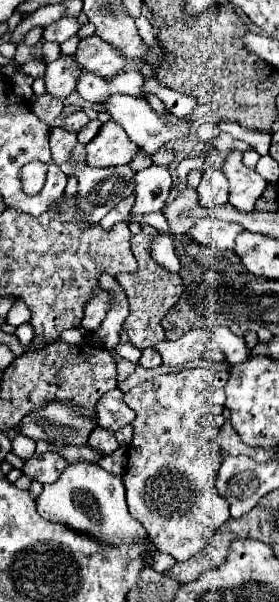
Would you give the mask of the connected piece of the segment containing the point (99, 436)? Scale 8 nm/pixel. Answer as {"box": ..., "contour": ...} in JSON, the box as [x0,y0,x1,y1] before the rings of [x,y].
{"box":[87,428,119,454],"contour":[[[95,428],[93,430],[93,434],[89,436],[89,442],[87,442],[95,452],[99,452],[99,454],[113,454],[117,448],[119,448],[119,444],[117,444],[117,440],[115,440],[115,434],[113,432],[109,432],[109,430],[103,430],[103,428]]]}

